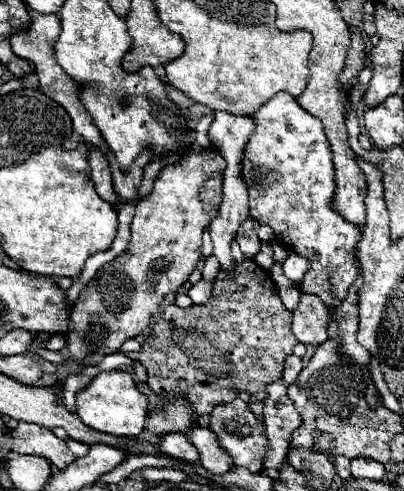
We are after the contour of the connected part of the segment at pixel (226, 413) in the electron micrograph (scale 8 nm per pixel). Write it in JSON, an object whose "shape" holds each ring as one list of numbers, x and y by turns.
{"shape":[[232,400,230,404,216,406,210,416,210,428,220,438,222,448,234,458,236,466,242,466,250,472,260,472,262,460,268,448,268,438,264,436,264,424,250,412,248,404,242,400]]}

